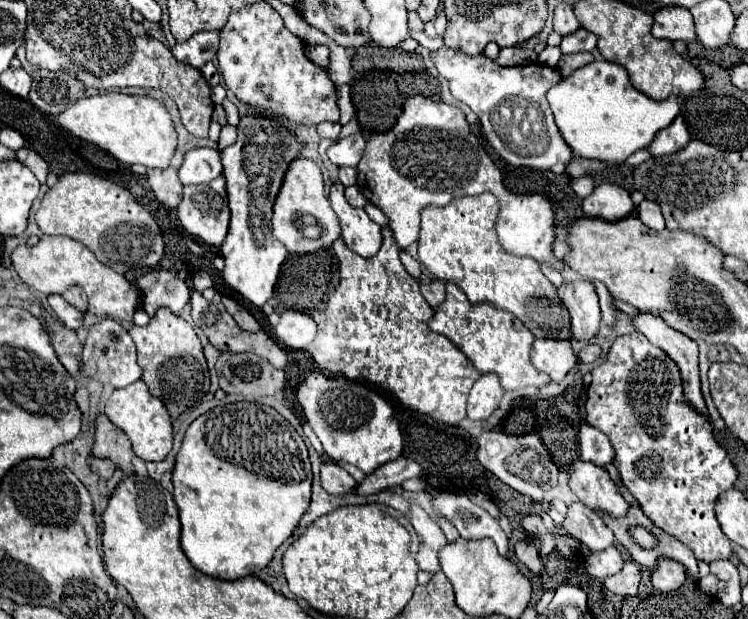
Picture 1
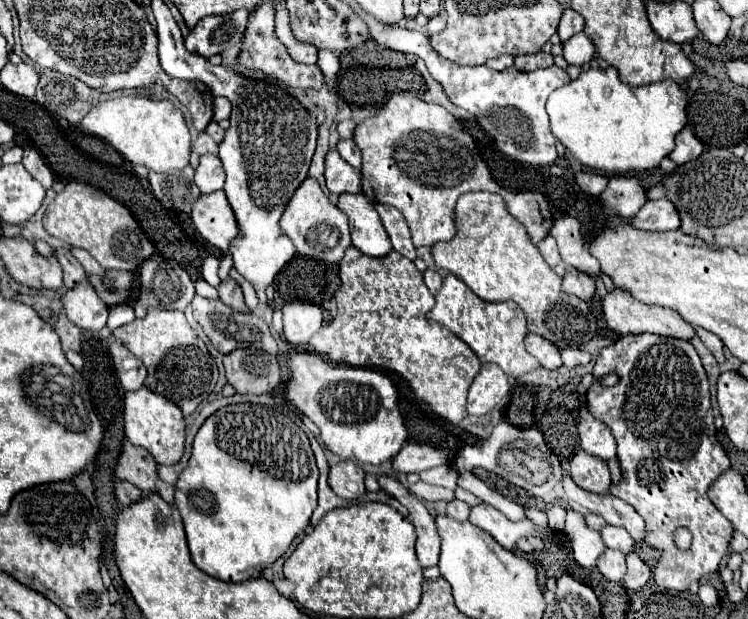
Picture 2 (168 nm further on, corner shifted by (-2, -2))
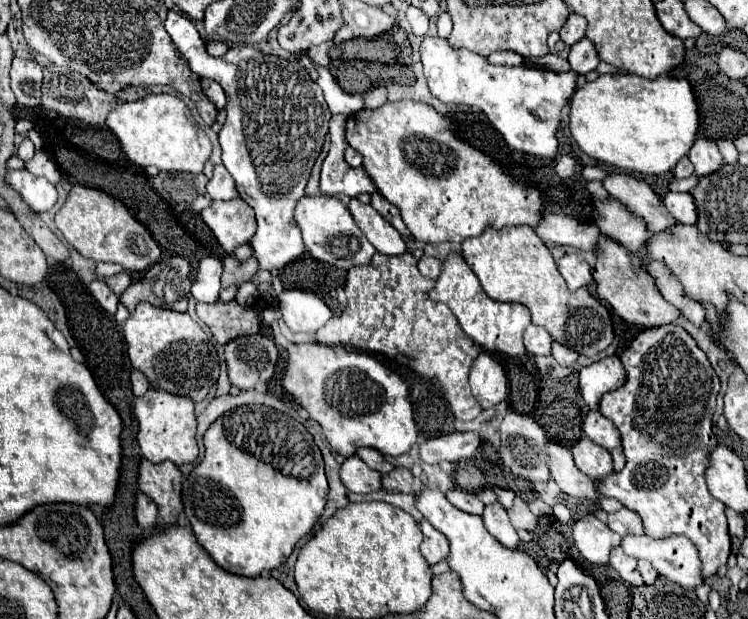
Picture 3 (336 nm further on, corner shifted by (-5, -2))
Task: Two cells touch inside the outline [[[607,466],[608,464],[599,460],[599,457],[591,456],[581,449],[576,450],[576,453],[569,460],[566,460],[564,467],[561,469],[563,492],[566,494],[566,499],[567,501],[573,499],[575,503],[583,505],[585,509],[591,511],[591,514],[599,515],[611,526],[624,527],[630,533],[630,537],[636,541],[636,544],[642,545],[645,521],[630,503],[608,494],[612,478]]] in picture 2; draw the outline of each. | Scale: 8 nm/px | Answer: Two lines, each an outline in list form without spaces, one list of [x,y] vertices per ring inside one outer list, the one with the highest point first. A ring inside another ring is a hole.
[[[581,449],[576,450],[564,464],[579,488],[597,494],[608,494],[610,489],[612,478],[607,466],[608,464],[599,460],[599,457],[591,456]]]
[[[562,467],[562,485],[567,501],[573,499],[575,503],[583,505],[589,509],[591,514],[599,515],[607,524],[611,526],[624,527],[636,544],[642,545],[645,533],[645,521],[637,513],[637,510],[611,494],[597,494],[579,488],[573,478],[570,477],[568,470]]]

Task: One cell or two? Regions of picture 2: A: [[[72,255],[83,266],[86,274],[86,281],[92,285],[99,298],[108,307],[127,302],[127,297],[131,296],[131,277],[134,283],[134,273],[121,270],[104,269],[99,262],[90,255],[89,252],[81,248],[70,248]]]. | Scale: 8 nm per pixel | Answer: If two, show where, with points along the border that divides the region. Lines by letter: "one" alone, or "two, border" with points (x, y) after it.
A: one

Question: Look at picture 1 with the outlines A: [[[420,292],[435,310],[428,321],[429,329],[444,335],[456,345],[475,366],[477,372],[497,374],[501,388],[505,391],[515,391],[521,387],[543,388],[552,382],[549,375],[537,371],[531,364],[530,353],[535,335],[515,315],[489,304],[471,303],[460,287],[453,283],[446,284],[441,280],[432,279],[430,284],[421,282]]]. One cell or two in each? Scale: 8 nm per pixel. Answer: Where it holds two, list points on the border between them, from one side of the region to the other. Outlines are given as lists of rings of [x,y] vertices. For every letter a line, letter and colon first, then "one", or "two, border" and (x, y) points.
A: two, border (446, 284), (444, 300), (435, 310)

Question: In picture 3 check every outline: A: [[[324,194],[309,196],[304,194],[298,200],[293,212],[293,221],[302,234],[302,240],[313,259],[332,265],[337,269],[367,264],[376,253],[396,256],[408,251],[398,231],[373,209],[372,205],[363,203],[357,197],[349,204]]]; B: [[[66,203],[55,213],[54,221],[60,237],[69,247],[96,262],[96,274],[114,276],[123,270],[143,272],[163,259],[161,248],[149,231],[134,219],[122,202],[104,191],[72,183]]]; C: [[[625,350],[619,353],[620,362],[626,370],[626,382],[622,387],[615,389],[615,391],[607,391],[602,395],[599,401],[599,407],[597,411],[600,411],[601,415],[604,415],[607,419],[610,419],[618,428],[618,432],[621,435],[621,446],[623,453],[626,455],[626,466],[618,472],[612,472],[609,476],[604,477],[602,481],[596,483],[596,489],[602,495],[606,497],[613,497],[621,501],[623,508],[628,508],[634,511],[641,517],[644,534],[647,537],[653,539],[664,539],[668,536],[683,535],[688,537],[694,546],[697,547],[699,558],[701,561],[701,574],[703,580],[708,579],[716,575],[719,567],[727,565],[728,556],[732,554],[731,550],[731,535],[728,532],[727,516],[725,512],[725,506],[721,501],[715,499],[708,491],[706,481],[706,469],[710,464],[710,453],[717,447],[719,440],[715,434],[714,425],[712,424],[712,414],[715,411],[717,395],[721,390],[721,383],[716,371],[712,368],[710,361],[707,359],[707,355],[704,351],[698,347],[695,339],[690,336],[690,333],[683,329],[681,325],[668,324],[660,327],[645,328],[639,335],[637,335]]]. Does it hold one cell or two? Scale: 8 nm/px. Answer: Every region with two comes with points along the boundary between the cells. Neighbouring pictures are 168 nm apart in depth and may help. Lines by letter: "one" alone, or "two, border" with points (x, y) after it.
A: two, border (347, 205), (353, 221), (377, 252)
B: two, border (96, 262), (99, 260), (116, 262), (123, 268)
C: one

